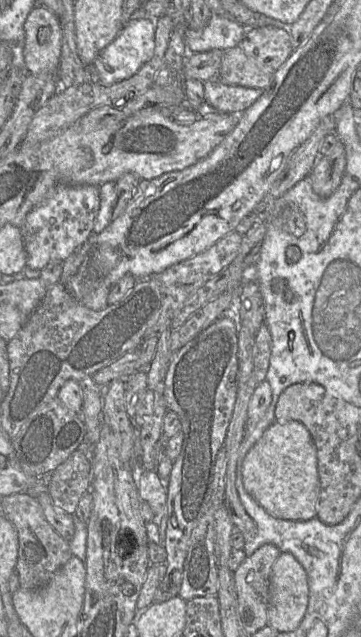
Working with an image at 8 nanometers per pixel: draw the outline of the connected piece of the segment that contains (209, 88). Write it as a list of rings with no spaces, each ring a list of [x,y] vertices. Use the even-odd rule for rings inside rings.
[[[210,80],[204,82],[204,92],[205,101],[219,112],[240,115],[260,98],[264,90]]]

